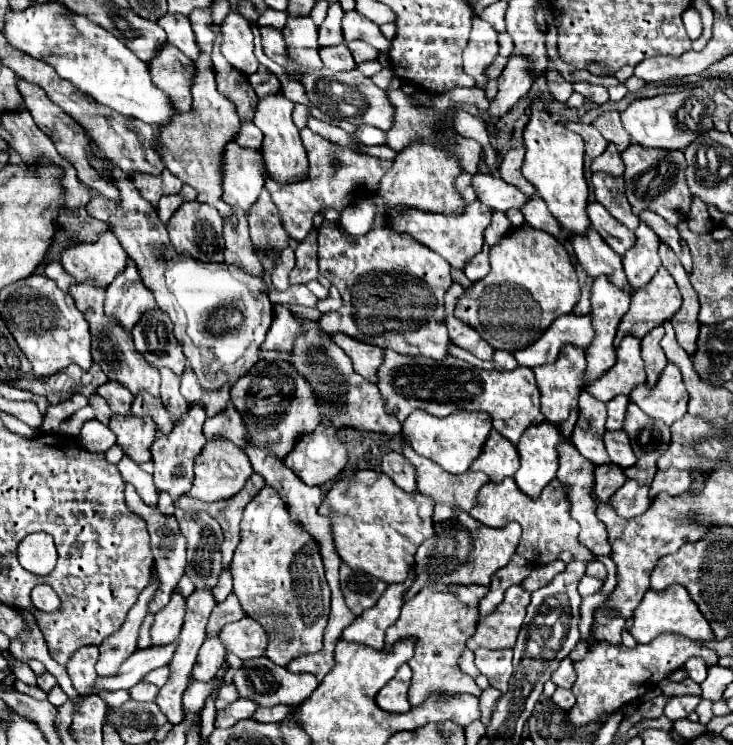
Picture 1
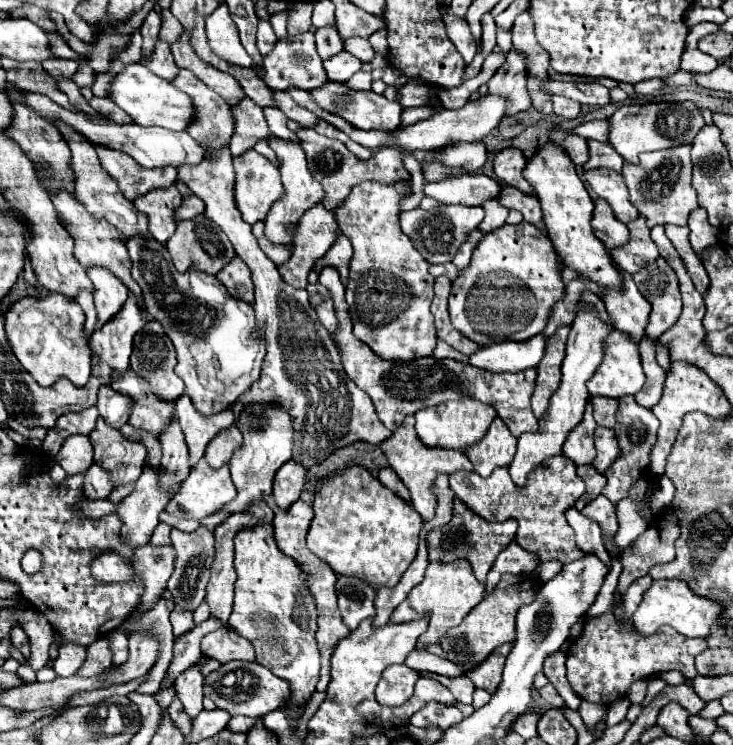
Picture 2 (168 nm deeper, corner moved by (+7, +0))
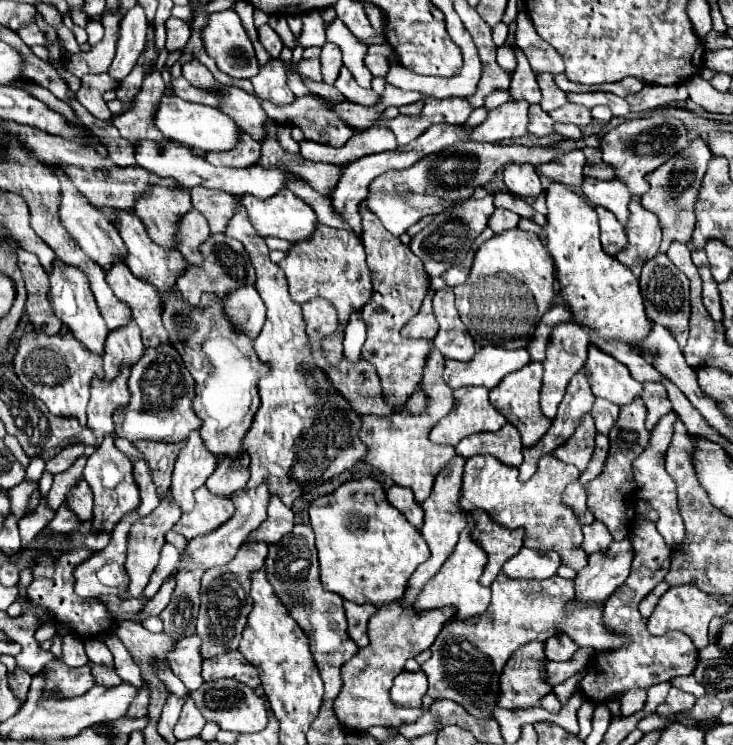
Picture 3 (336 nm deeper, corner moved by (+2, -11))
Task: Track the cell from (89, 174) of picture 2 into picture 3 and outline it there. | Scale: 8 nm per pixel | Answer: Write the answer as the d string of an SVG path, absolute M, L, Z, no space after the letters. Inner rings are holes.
M116 209L114 211L114 227L118 231L118 235L122 237L124 245L126 245L126 255L124 261L130 267L130 271L146 281L150 281L156 289L166 291L168 287L176 285L176 277L184 271L184 267L188 265L186 261L182 261L182 255L178 255L178 251L174 249L164 249L162 245L154 243L142 223L142 219L132 211L132 209Z

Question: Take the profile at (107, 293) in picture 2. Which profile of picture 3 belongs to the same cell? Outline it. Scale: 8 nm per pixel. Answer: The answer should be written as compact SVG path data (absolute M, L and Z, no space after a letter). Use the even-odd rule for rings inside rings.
M128 319L126 325L108 333L104 343L104 373L106 379L114 379L122 363L134 365L144 353L140 339L140 329L134 319Z

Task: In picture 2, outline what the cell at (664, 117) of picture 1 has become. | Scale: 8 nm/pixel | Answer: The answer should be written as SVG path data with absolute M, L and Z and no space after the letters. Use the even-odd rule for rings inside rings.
M647 104L647 106L621 106L609 118L609 144L621 154L621 158L629 164L635 164L635 156L641 152L665 150L683 144L691 144L697 132L705 126L701 112L681 110L675 104Z

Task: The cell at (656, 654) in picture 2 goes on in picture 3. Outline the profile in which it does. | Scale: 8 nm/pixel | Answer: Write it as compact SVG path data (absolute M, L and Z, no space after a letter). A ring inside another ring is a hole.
M638 499L638 503L636 503L638 519L634 521L632 531L630 531L630 539L632 539L632 547L634 547L632 569L630 569L626 583L622 583L622 587L618 587L618 591L614 591L614 595L604 603L604 617L602 617L604 627L616 635L624 635L628 639L628 643L622 647L616 647L616 649L594 653L592 659L584 667L586 675L580 681L580 689L586 695L586 699L594 705L608 703L612 697L624 695L626 691L648 689L656 683L672 681L674 677L680 677L680 675L692 675L694 667L700 661L698 649L686 635L682 635L680 631L670 631L662 637L650 635L646 631L646 619L638 611L638 603L668 573L670 553L672 553L672 549L664 543L662 535L658 533L656 523L646 519L646 513L650 509L652 509L652 505L648 501Z

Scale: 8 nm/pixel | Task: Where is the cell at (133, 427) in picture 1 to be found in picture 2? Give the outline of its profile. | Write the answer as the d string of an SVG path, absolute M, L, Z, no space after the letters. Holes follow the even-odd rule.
M97 418L95 430L89 434L93 444L93 460L113 476L113 488L137 482L145 466L145 446L123 438L123 434Z

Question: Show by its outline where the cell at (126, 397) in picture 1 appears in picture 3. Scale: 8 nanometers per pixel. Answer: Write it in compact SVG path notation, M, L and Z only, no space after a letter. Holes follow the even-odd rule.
M158 345L154 349L146 349L138 363L134 363L132 367L128 387L132 393L130 403L114 411L116 437L124 437L128 441L158 439L166 443L178 443L186 441L186 435L192 429L200 427L200 419L190 407L190 399L194 397L194 379L186 371L186 365L182 363L178 351L172 345Z

